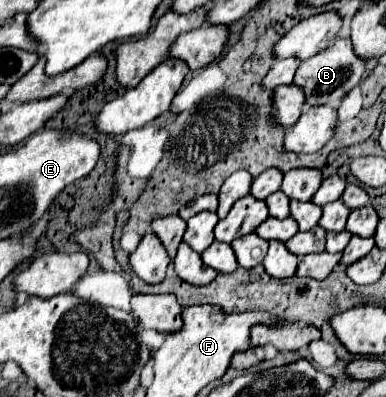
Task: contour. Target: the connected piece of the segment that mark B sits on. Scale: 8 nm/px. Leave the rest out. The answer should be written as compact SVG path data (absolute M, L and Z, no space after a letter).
M340 39L334 47L320 51L318 55L302 61L294 75L294 85L304 89L306 105L334 105L338 99L342 99L346 93L350 93L364 77L366 77L366 61L360 61L360 57L352 51L350 39Z

